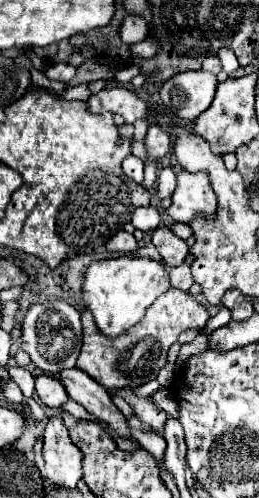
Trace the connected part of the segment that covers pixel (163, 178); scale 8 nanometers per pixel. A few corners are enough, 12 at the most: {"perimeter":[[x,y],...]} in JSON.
{"perimeter":[[171,168],[159,170],[157,196],[171,196],[177,178]]}

